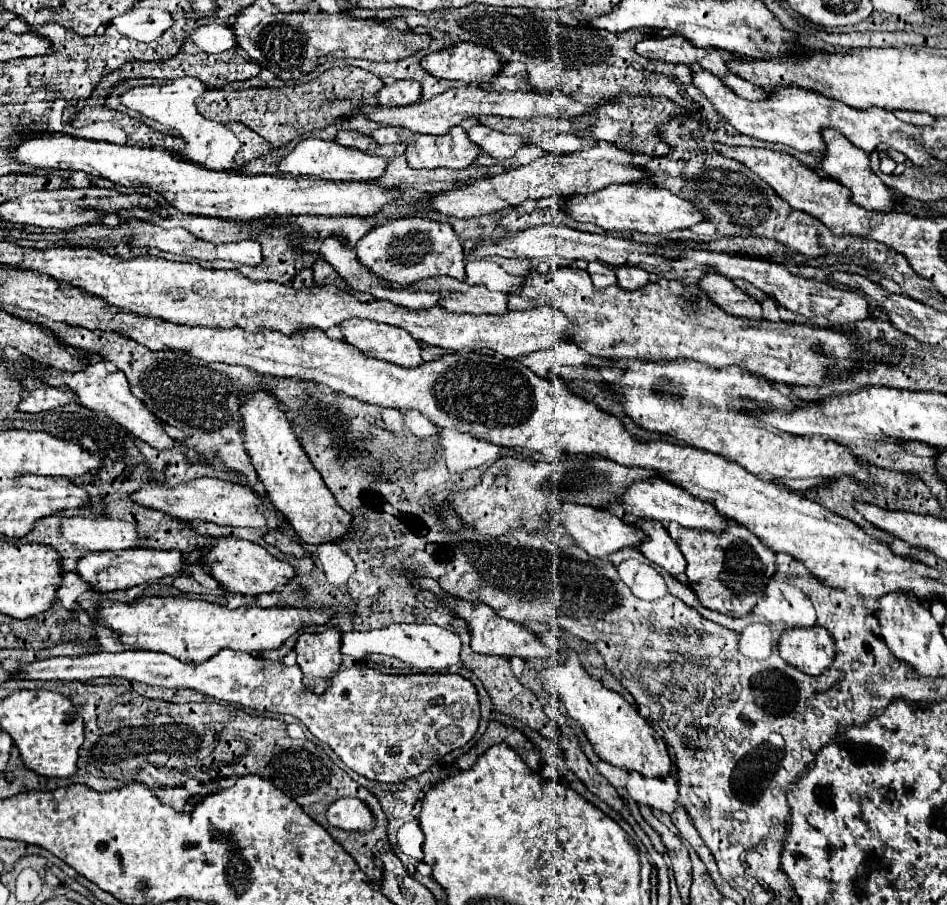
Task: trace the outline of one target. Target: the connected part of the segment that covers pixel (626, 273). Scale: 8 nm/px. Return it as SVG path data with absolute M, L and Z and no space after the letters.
M620 267L616 269L616 275L618 275L618 285L628 291L640 289L650 283L648 273L644 273L644 269L638 269L638 267Z

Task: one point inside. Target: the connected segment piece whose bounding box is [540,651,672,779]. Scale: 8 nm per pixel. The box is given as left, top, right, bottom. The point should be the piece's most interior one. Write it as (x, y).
(619, 735)

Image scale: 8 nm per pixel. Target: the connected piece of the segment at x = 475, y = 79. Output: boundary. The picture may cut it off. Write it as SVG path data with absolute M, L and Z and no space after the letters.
M456 43L454 47L430 53L422 61L430 75L440 79L464 81L468 85L490 83L502 69L502 57L484 45Z

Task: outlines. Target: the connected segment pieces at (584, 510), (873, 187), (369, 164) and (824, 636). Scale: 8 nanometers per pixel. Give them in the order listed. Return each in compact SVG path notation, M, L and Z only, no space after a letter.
M562 503L560 509L554 513L554 517L556 517L558 523L564 525L564 529L578 543L578 547L582 547L592 557L610 555L610 553L616 553L616 551L620 551L624 547L640 547L642 541L646 539L646 535L642 533L642 529L638 529L636 525L624 523L620 517L612 515L606 509L592 509L592 507L586 507L586 505Z
M824 129L824 141L826 141L826 157L822 161L822 171L826 171L826 177L842 183L852 191L852 201L856 205L862 205L868 211L878 211L878 213L890 213L894 211L894 205L898 203L898 197L894 189L886 187L870 169L870 157L856 145L852 145L842 133L836 133L832 129Z
M308 137L296 145L296 149L280 161L280 171L288 175L308 175L320 177L328 181L374 181L384 175L388 167L388 159L380 159L358 149L342 147L336 141L322 141Z
M814 625L812 629L808 629L808 627L794 627L794 629L786 629L780 635L780 639L778 639L778 653L780 653L780 657L788 665L800 669L802 673L806 673L806 675L820 675L834 661L834 641L832 641L832 635L826 629L818 627L818 625Z

